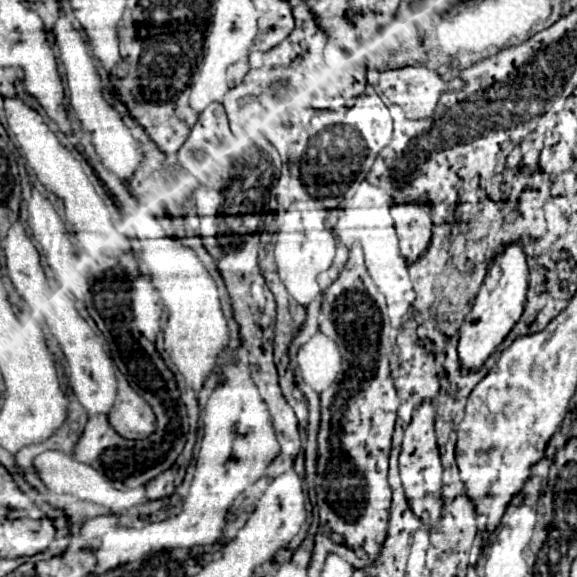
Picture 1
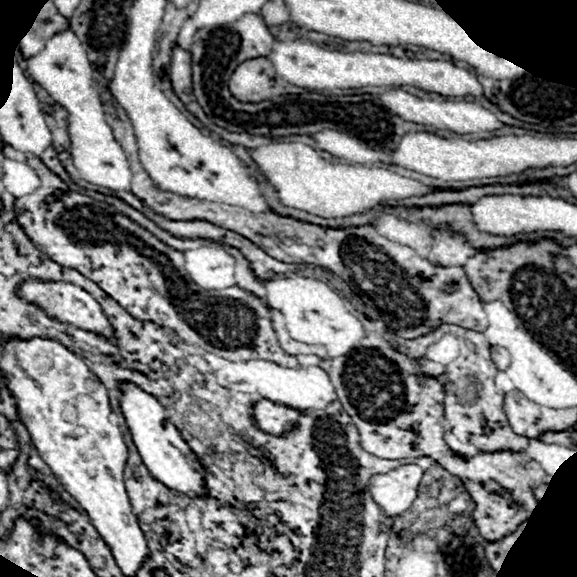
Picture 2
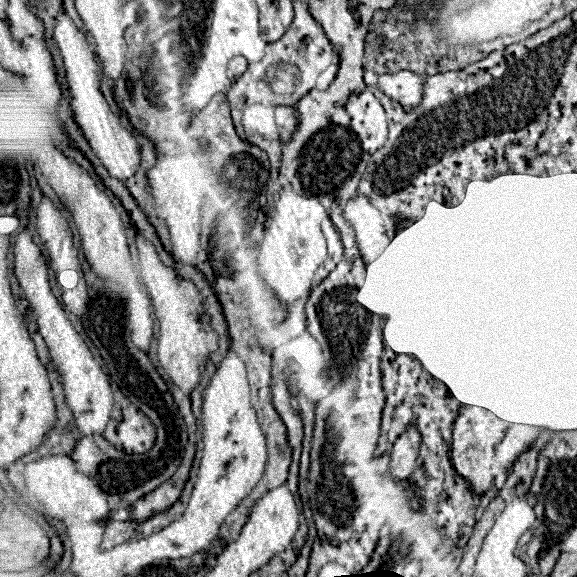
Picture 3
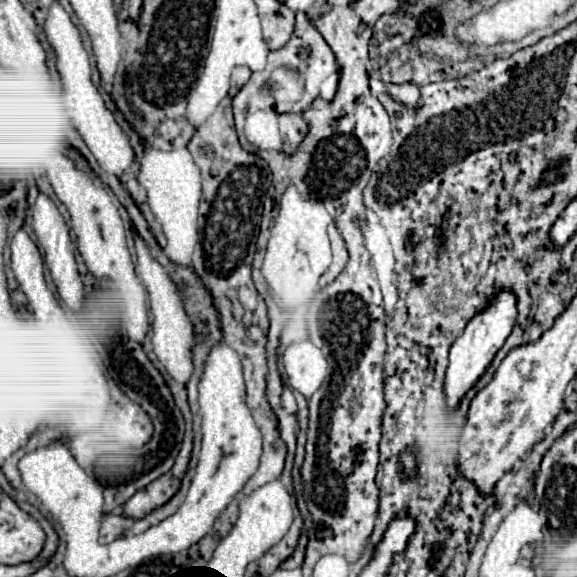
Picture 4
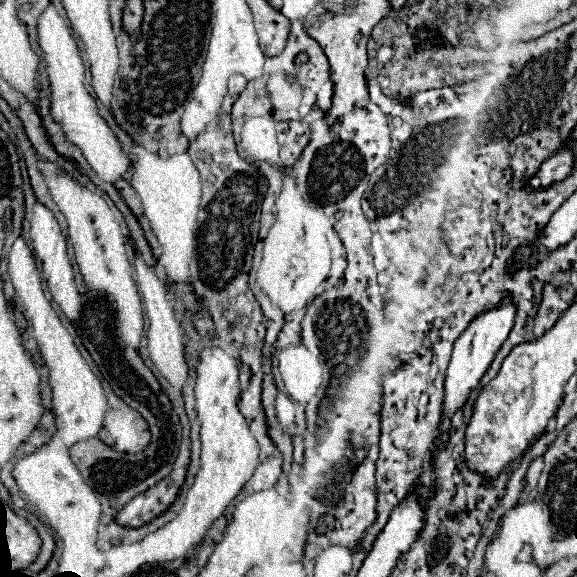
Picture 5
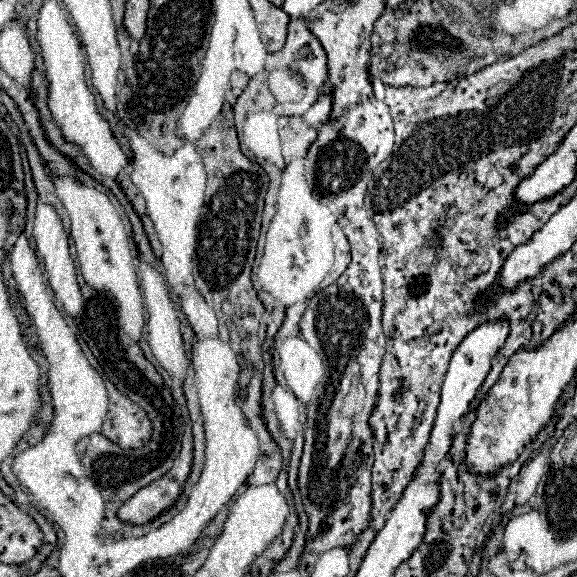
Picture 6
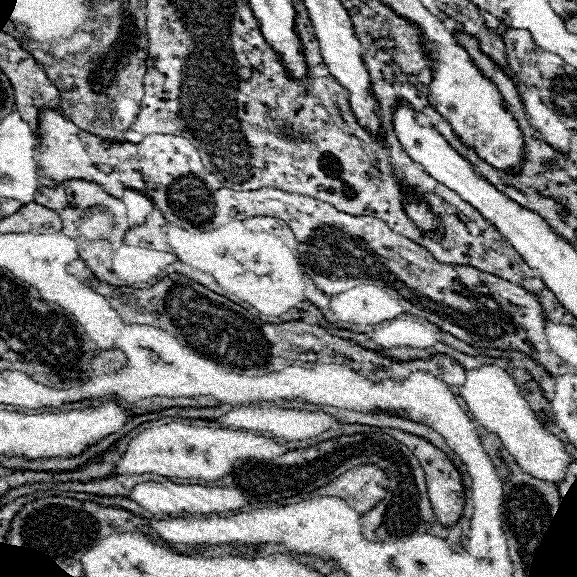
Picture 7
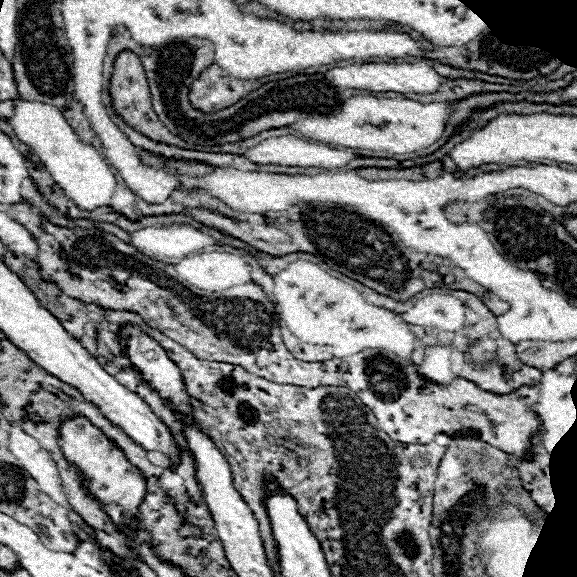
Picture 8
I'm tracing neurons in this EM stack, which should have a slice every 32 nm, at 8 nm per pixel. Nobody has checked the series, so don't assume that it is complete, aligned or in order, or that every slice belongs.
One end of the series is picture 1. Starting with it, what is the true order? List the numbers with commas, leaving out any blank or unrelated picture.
1, 2, 3, 4, 5, 6, 7, 8

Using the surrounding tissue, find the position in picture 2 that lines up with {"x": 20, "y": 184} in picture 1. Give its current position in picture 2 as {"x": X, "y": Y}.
{"x": 516, "y": 117}

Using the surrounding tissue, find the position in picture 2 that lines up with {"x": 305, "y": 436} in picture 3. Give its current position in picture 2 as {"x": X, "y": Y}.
{"x": 160, "y": 229}

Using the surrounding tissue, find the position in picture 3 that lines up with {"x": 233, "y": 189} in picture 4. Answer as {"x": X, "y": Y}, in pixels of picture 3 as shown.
{"x": 228, "y": 183}

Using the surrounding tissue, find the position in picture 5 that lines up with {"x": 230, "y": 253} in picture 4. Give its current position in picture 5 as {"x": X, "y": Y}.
{"x": 227, "y": 259}

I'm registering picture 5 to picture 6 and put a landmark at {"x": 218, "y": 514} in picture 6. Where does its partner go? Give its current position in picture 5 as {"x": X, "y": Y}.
{"x": 215, "y": 520}

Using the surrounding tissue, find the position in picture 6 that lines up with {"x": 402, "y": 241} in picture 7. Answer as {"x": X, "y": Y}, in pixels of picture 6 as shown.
{"x": 371, "y": 380}

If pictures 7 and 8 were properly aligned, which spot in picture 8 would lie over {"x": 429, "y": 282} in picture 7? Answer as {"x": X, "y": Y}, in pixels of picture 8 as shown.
{"x": 148, "y": 296}

